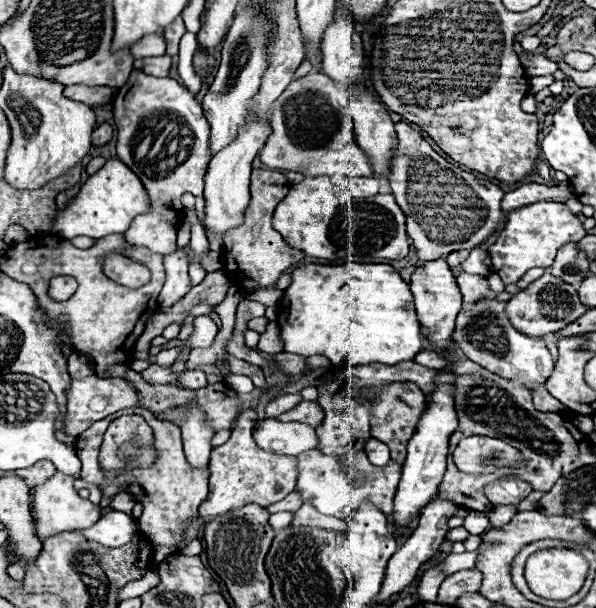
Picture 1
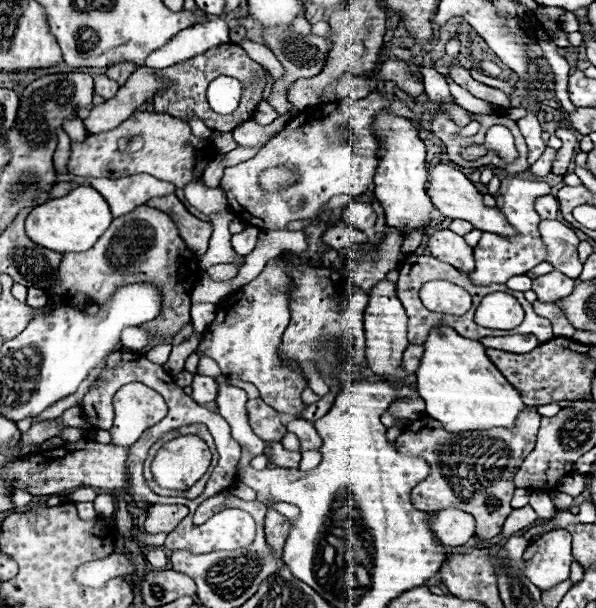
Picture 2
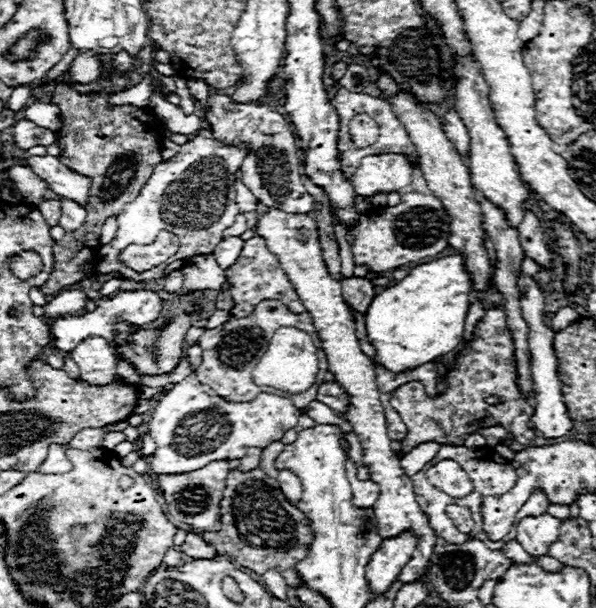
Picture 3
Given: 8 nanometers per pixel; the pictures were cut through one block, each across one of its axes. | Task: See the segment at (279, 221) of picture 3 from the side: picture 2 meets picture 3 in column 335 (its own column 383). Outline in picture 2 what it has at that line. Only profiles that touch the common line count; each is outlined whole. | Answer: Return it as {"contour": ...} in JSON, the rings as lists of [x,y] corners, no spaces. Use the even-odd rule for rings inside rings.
{"contour":[[[380,280],[376,288],[370,292],[368,306],[364,310],[364,330],[366,330],[366,358],[368,366],[374,374],[382,376],[384,380],[404,380],[408,374],[400,368],[402,352],[408,346],[406,340],[406,328],[408,328],[408,316],[404,314],[404,306],[396,298],[396,282]]]}

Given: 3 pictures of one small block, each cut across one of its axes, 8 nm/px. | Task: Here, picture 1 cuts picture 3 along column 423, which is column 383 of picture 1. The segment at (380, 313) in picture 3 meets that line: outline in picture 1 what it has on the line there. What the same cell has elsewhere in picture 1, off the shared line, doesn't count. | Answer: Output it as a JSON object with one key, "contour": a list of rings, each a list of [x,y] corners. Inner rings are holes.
{"contour":[[[304,264],[292,272],[292,284],[284,290],[284,298],[276,306],[278,312],[278,324],[284,340],[284,350],[290,354],[300,354],[300,356],[326,356],[332,360],[334,366],[348,364],[350,366],[372,364],[400,364],[406,360],[414,360],[416,354],[422,350],[422,334],[420,334],[420,322],[416,318],[414,310],[414,298],[410,292],[410,286],[400,278],[400,274],[388,266],[388,264],[342,264],[342,265],[324,265],[324,264]]]}

